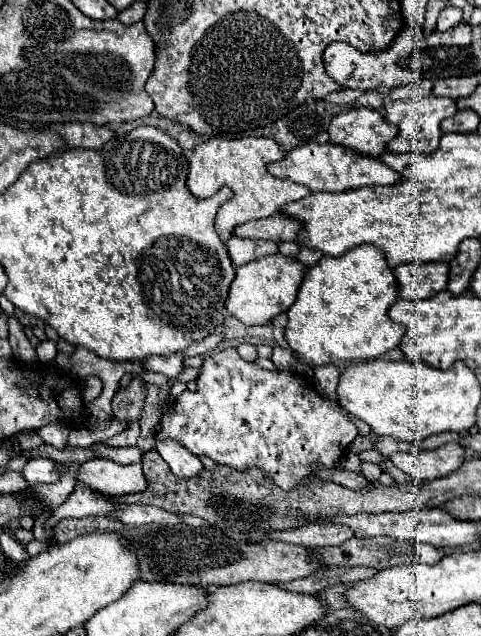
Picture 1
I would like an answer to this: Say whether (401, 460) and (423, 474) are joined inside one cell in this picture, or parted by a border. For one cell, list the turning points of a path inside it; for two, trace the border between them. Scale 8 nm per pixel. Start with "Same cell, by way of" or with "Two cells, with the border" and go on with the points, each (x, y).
Same cell, by way of (412, 470)

